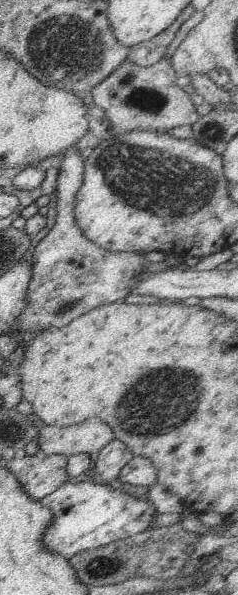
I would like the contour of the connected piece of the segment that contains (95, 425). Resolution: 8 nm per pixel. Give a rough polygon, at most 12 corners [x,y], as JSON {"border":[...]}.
{"border":[[101,419],[43,427],[41,454],[93,455],[113,439]]}

